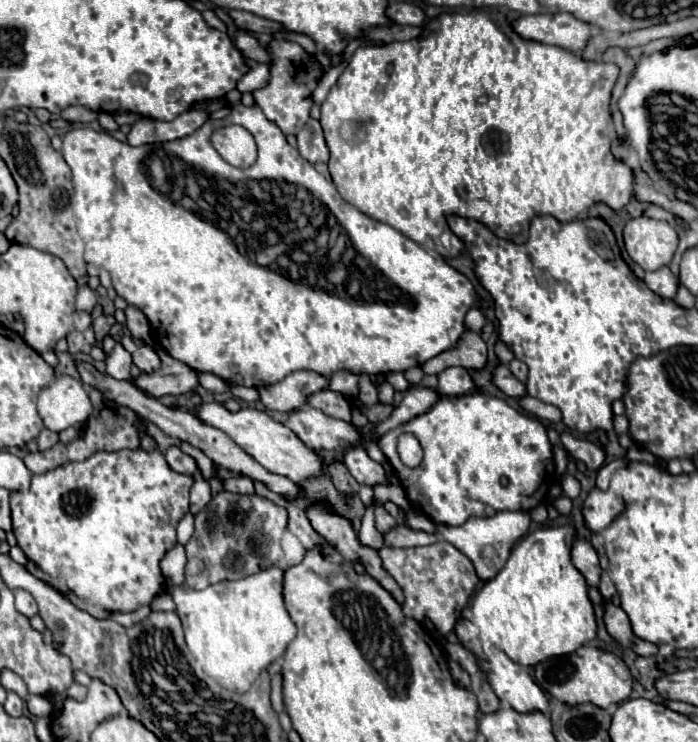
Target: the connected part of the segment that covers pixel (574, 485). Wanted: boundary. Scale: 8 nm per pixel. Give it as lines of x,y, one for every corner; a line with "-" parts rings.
564,474
564,476
560,478
560,484
562,484
562,492
564,492
564,496
568,496
568,498
576,498
576,496
580,494
580,482
578,482
574,476

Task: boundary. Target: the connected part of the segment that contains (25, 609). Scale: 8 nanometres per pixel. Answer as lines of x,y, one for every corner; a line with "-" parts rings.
14,590
14,596
16,596
16,610
28,618
36,616
38,614
38,606
36,606
36,600
30,592
26,590

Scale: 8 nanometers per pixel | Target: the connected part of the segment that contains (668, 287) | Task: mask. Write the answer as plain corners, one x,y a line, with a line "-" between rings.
662,266
654,272
646,272
644,276
644,282
646,286
656,292
658,296
662,298
674,298
676,296
676,290
678,290
678,280
676,276
670,272
668,266

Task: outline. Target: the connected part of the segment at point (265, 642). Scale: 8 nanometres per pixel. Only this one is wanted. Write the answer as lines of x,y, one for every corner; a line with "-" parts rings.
270,566
268,570
262,570
242,580
232,580
232,582
224,580
204,590
190,590
178,584
170,590
170,596
174,598
176,612
178,618
182,620
186,644
192,656
202,664
202,670
210,678
214,678
222,688
230,692
238,692
238,694
248,692
252,682
258,678
258,674
266,670
272,660
280,658
286,646
296,636
296,626
288,616
282,600
282,570
276,566

